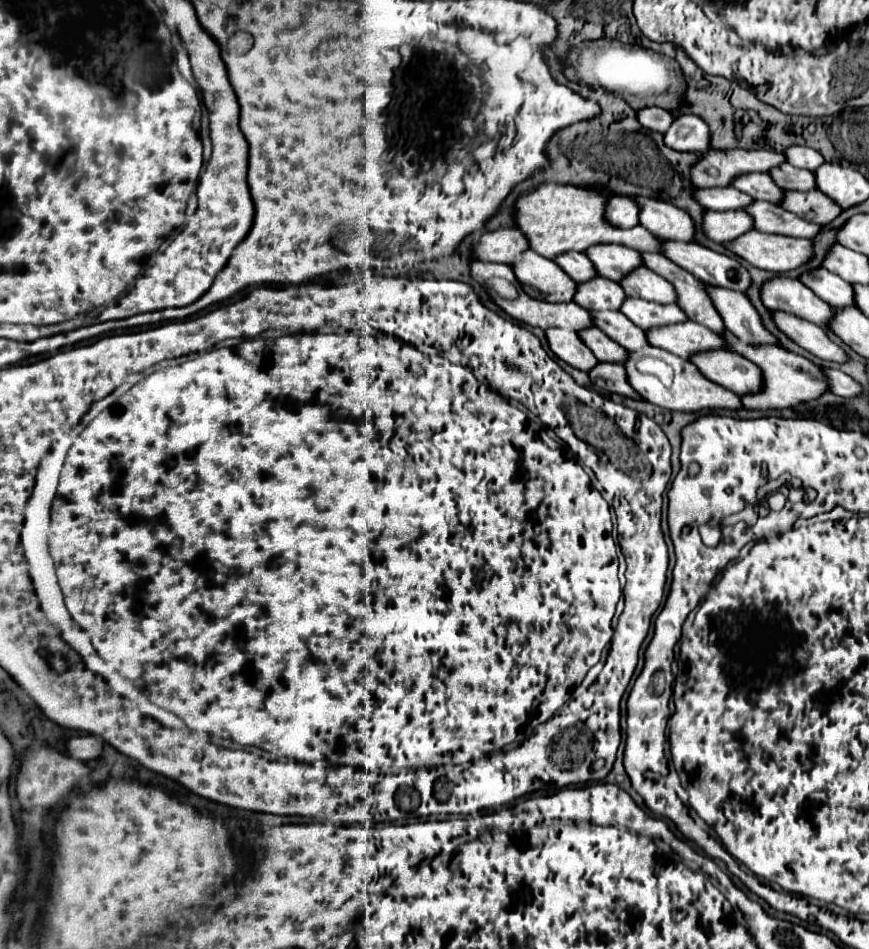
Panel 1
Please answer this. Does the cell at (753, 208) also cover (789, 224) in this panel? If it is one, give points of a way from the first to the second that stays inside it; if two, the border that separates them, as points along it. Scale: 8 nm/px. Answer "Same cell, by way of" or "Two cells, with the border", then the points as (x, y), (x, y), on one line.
Same cell, by way of (788, 225)

